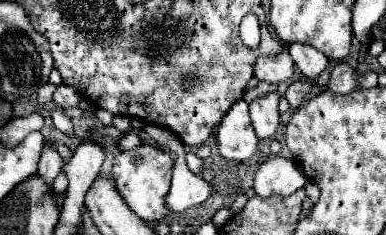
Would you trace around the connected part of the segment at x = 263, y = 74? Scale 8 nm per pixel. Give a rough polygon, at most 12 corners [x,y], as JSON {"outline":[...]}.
{"outline":[[288,50],[278,56],[260,56],[254,78],[280,84],[294,74]]}

